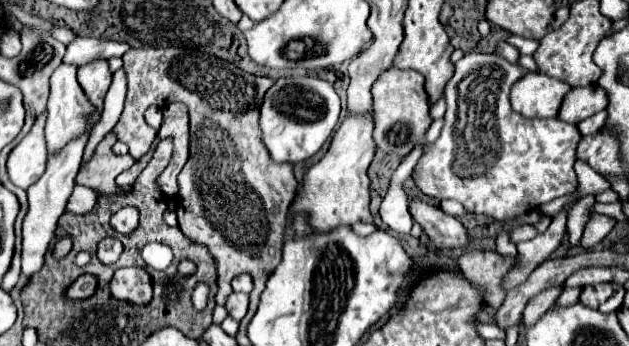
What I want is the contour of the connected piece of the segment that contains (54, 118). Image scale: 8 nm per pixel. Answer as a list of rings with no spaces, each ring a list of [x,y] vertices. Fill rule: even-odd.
[[[61,64],[51,76],[51,96],[47,102],[45,138],[47,138],[49,154],[57,154],[71,140],[85,134],[85,130],[89,128],[89,118],[91,118],[91,114],[95,114],[95,110],[97,108],[87,100],[85,92],[81,90],[81,86],[77,82],[77,68],[71,64]]]

